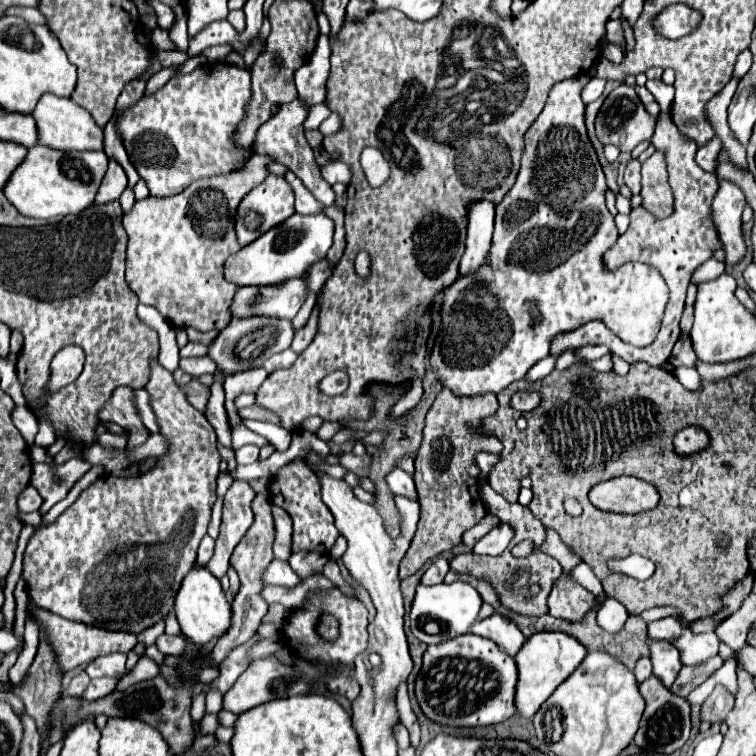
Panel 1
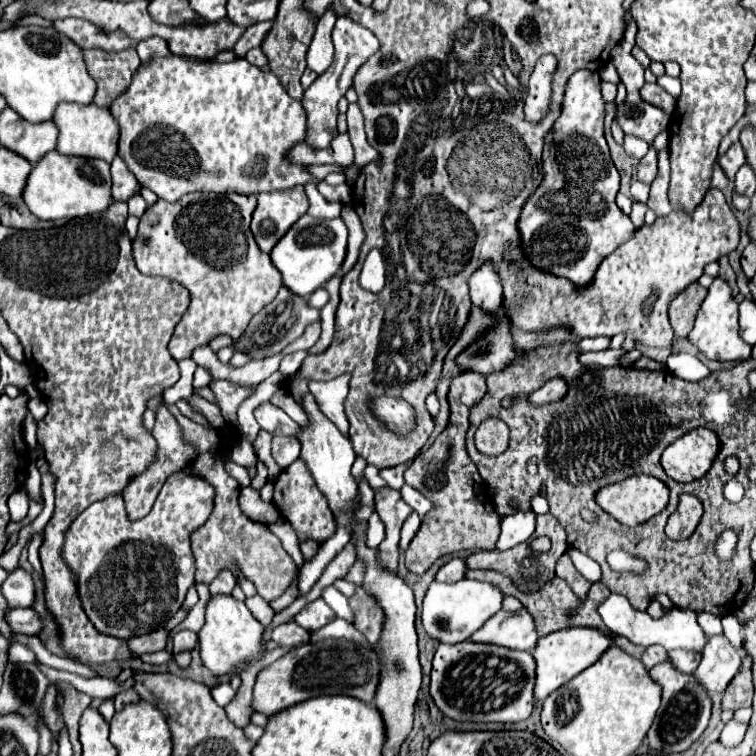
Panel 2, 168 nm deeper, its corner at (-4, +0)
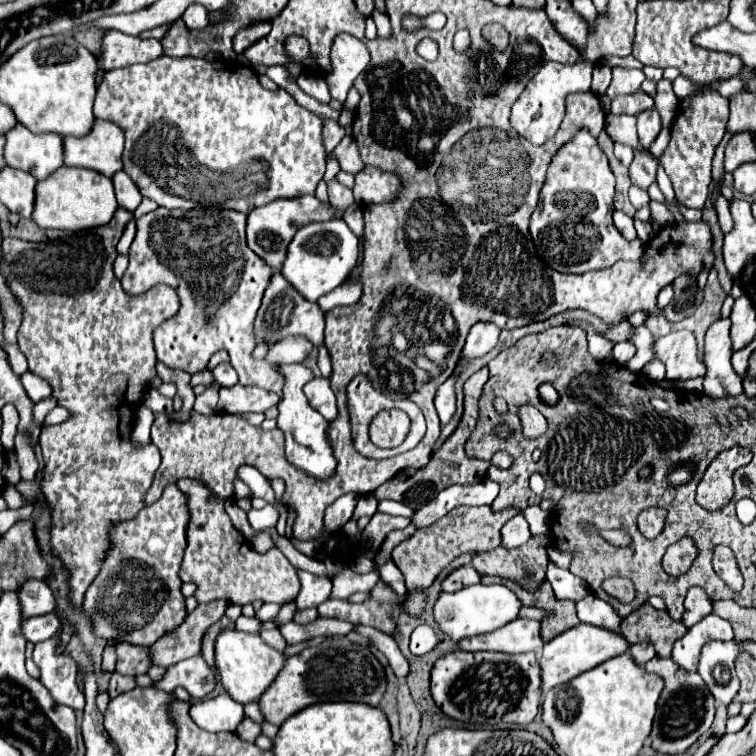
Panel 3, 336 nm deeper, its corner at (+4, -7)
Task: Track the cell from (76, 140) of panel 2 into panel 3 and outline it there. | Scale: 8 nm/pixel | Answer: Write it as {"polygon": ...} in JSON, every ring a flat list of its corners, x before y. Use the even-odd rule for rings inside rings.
{"polygon":[[95,119,93,129,85,137,65,137,65,165,69,167,85,167,99,171,101,175,111,177,115,171,121,169,121,151,123,151,123,131,121,127,113,125,111,121]]}

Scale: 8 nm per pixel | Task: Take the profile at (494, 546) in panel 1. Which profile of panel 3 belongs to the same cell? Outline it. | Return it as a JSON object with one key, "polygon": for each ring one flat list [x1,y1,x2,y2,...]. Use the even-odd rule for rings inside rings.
{"polygon":[[517,513,513,519,509,519,501,531,501,547,505,549,513,549,513,547,521,547,523,543,527,543,531,537,529,533,529,523,525,521,523,513]]}

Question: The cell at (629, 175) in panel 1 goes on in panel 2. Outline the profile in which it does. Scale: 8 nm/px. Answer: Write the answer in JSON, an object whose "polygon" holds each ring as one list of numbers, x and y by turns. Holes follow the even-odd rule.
{"polygon":[[651,146,649,152,641,158,639,166,637,166,637,176,641,182,645,184,651,184,657,176,657,150]]}

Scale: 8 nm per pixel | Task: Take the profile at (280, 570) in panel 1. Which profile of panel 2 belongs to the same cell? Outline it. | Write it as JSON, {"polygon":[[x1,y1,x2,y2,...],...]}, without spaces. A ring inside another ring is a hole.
{"polygon":[[329,586,323,590,321,598,335,610,335,614,343,620,347,620,349,624,355,624,355,614,353,614,353,608,349,606,349,598,343,596,335,586]]}

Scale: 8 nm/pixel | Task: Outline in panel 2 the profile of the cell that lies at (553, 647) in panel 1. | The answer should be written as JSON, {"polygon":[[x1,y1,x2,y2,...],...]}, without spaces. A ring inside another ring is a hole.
{"polygon":[[567,628,559,630,555,634,543,636,537,642,537,648,533,650,533,658,537,662,537,684,535,684,535,698,545,700,553,690,575,678,579,672,589,668,591,664,601,658,601,654,613,644,613,636,609,632,599,630,599,628]]}

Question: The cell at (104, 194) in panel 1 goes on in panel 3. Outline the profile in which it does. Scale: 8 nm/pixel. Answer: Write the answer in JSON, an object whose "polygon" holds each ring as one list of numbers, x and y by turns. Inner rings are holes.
{"polygon":[[117,171,117,175,111,177,113,185,115,185,115,195,117,195,117,203,119,207,127,209,127,211,135,211,141,203,141,193,137,189,137,185,129,179,129,175,125,171]]}

